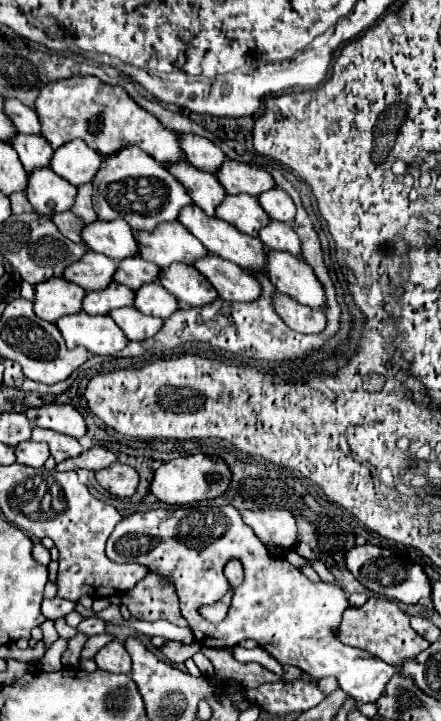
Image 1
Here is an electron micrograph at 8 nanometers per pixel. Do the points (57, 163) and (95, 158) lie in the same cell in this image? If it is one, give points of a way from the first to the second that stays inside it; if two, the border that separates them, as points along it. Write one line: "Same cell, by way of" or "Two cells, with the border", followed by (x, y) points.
Same cell, by way of (90, 158)

